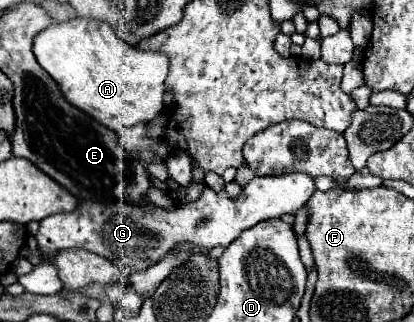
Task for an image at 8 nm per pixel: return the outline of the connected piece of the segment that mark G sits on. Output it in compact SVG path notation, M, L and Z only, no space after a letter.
M295 173L283 177L253 177L235 199L227 197L225 189L213 191L211 187L205 187L197 201L181 205L175 203L173 209L163 209L149 201L79 201L75 211L55 213L41 221L41 227L35 235L41 263L35 267L35 271L21 275L19 283L25 287L25 291L31 293L59 293L63 285L57 277L57 267L49 259L51 255L57 255L67 249L85 249L109 259L119 269L129 267L131 273L139 273L161 261L171 249L181 247L183 243L201 251L213 247L227 247L245 229L251 229L263 219L275 219L285 213L297 213L297 209L303 207L313 193L313 177Z

